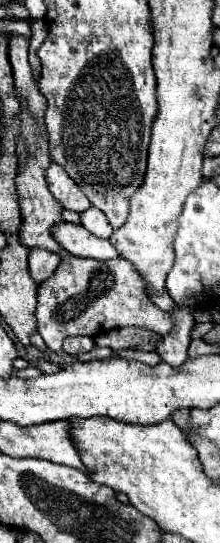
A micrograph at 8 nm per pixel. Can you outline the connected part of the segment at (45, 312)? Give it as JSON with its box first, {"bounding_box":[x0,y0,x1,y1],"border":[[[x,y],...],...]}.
{"bounding_box":[37,256,175,352],"border":[[[77,256],[63,258],[49,282],[39,286],[37,300],[37,330],[53,352],[59,352],[63,338],[73,334],[97,336],[121,326],[145,326],[147,330],[165,336],[175,324],[171,314],[159,310],[149,300],[137,270],[123,258],[105,262]]]}

